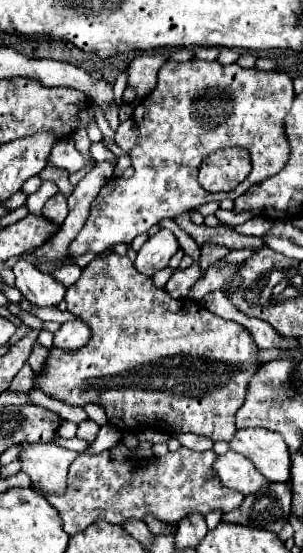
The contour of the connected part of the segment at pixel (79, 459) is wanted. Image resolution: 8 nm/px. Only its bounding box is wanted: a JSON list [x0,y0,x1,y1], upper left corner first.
[47,447,245,533]

